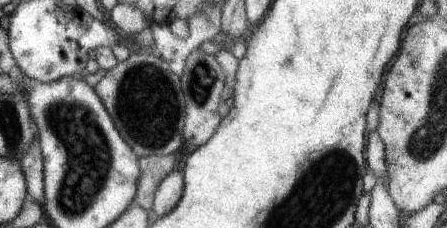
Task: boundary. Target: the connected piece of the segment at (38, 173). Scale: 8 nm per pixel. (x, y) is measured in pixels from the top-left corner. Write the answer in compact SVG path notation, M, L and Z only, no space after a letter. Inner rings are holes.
M34 134L34 140L32 141L33 145L31 149L26 151L25 157L20 161L20 165L22 166L22 170L26 179L26 186L27 186L27 194L29 197L32 197L41 205L43 211L44 205L44 165L42 162L42 157L40 153L40 147L38 144L38 134Z

